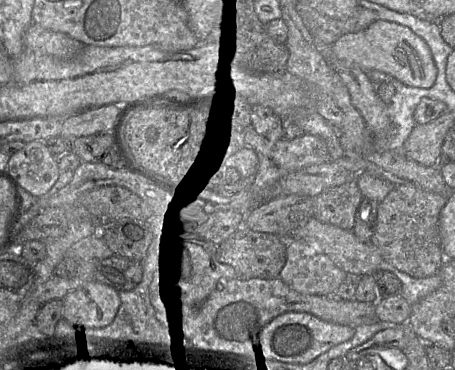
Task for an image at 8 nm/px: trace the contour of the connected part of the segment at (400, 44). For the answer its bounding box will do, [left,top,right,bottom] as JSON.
[330,20,437,88]

